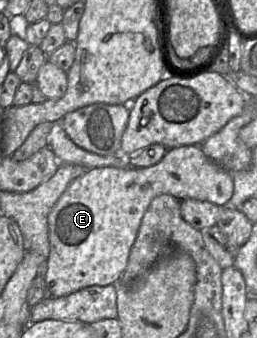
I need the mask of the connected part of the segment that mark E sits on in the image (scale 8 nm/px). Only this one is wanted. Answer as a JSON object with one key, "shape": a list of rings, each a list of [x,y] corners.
{"shape":[[[200,145],[168,149],[163,158],[150,167],[98,167],[87,170],[69,184],[48,214],[50,252],[42,268],[47,296],[63,297],[93,285],[118,284],[142,218],[155,197],[168,194],[180,200],[208,201],[222,207],[229,204],[233,190],[232,174],[208,158]]]}

